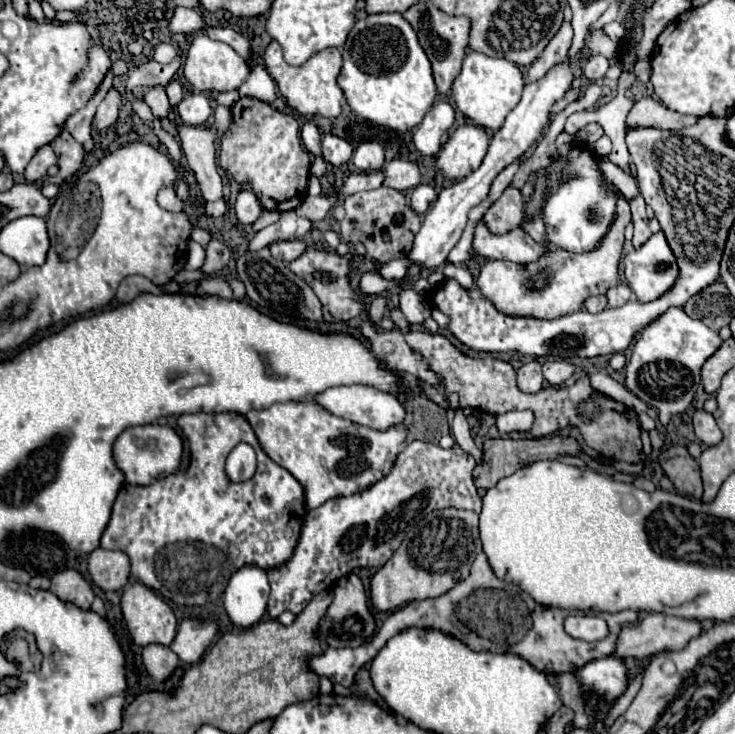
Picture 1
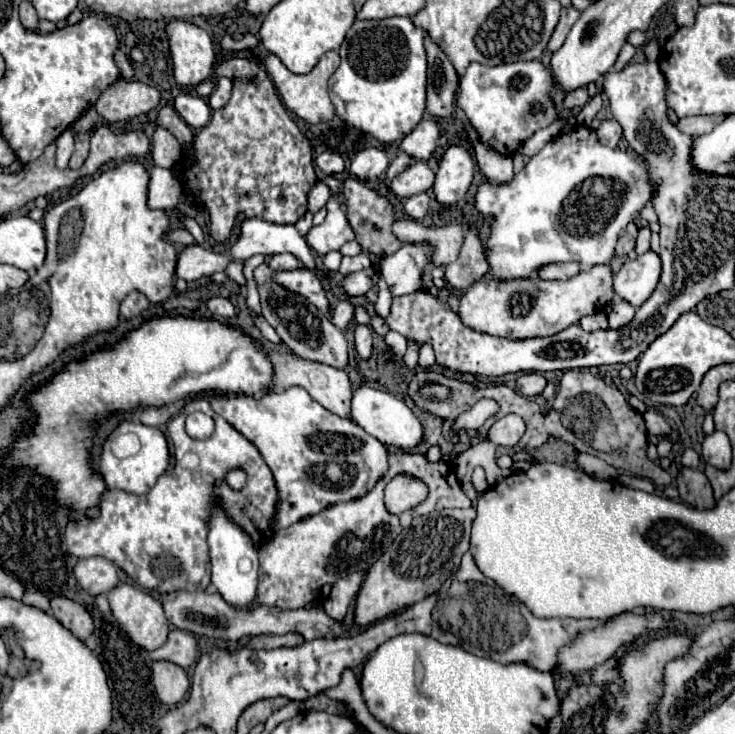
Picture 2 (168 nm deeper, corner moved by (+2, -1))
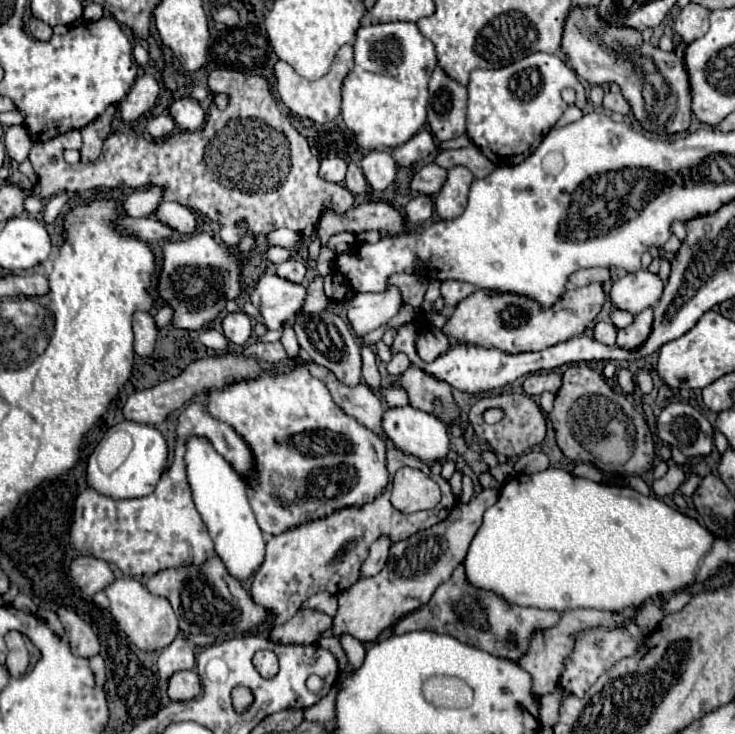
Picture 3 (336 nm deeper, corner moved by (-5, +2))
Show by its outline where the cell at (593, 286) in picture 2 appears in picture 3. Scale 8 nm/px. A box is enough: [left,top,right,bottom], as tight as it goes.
[442,283,606,353]

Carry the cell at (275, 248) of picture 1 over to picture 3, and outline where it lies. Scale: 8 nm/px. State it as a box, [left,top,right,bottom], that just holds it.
[276,257,306,283]

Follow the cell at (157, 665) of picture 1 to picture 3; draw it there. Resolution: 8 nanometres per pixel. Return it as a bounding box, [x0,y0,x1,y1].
[168,671,200,701]

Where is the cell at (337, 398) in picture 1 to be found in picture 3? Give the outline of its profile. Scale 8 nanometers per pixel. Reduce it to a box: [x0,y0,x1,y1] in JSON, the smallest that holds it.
[382,405,450,463]

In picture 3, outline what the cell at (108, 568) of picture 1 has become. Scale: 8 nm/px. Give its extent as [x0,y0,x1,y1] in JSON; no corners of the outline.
[70,555,114,595]

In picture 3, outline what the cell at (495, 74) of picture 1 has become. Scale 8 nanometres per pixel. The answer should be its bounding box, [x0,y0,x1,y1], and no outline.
[468,53,588,165]

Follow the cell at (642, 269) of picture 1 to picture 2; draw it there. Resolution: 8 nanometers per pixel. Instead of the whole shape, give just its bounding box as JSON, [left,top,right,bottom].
[613,252,661,308]

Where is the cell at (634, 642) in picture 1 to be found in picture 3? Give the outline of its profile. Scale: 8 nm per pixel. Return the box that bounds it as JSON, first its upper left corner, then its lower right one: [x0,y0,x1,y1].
[518,609,636,697]

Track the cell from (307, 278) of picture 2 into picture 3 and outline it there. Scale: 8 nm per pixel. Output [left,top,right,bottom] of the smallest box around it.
[250,273,306,329]

